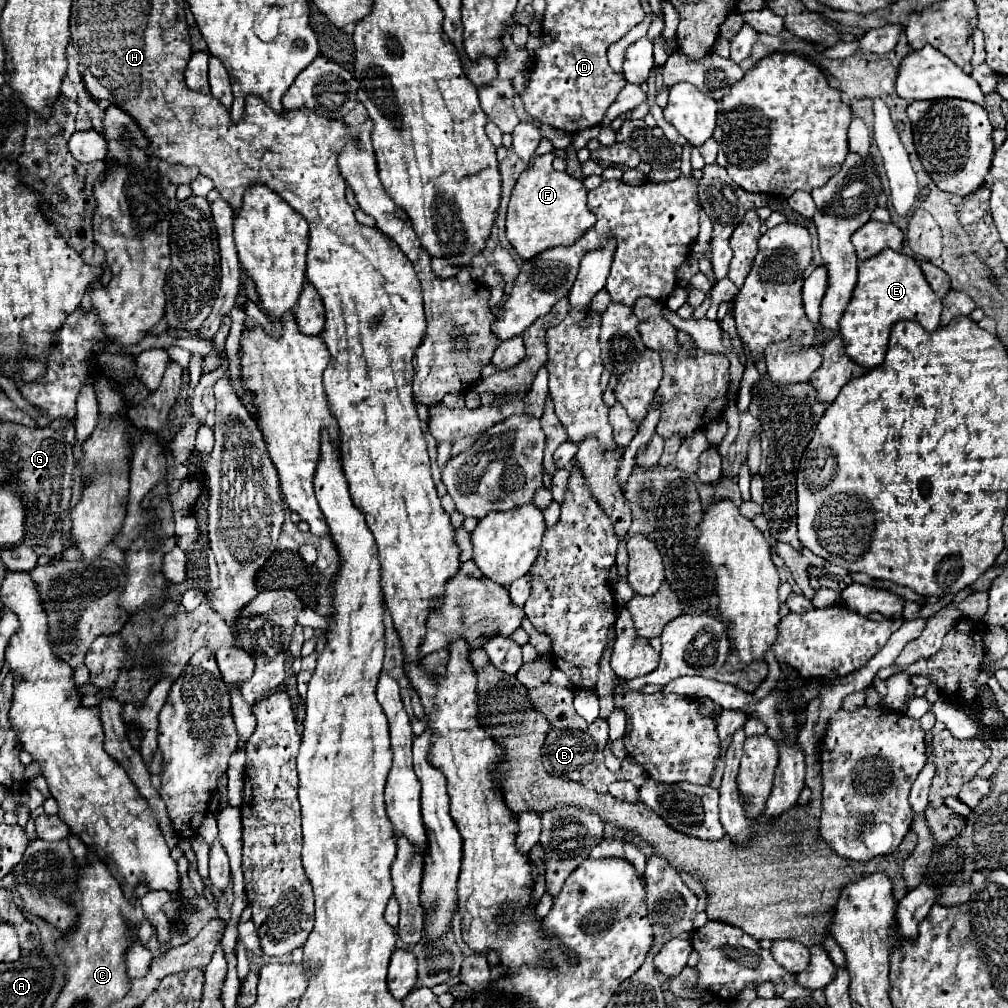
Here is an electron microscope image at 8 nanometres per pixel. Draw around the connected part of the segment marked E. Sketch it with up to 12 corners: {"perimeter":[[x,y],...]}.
{"perimeter":[[912,256],[860,262],[840,320],[846,354],[884,362],[890,330],[934,332],[942,300]]}

